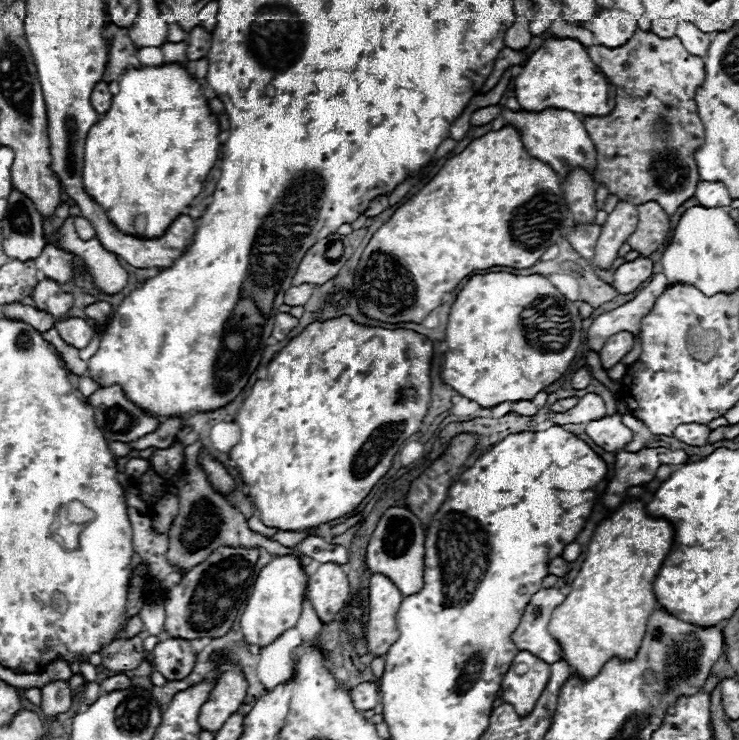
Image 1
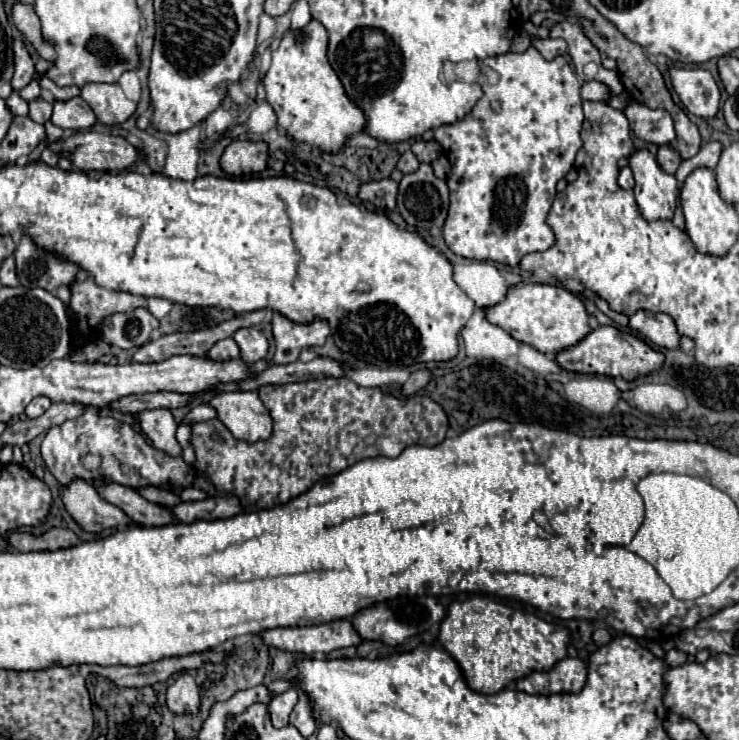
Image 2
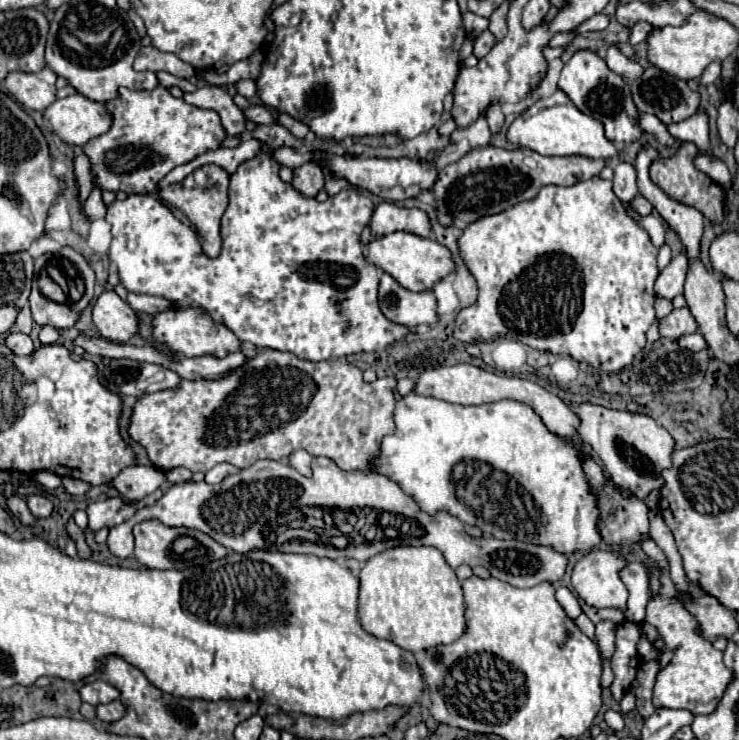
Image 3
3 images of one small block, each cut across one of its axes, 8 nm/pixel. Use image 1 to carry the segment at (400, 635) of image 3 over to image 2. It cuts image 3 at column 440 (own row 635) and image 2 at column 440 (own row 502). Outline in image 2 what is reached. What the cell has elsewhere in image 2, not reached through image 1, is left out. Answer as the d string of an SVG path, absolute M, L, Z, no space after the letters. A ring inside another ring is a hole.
M470 596L450 604L440 624L438 642L458 662L466 684L474 692L496 694L516 678L532 670L550 670L566 656L570 632L564 626L548 624L542 618L504 606L490 596Z

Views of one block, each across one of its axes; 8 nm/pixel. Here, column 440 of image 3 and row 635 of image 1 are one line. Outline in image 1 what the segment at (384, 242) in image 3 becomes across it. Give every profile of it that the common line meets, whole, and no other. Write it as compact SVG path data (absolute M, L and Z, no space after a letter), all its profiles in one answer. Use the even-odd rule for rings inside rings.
M296 554L274 556L274 560L268 562L260 570L260 574L254 582L254 590L250 591L246 610L240 620L246 642L262 648L262 646L266 646L266 642L274 642L274 638L278 638L278 634L292 628L298 622L300 612L302 612L306 584L308 584L308 578L306 578L304 568L300 566L300 560Z

